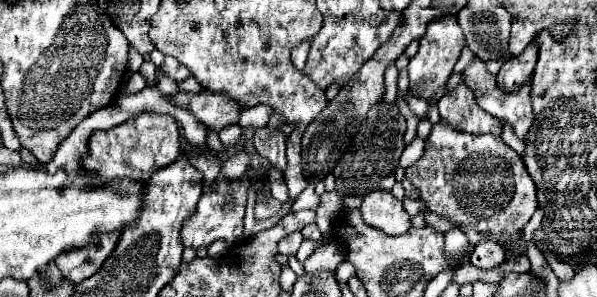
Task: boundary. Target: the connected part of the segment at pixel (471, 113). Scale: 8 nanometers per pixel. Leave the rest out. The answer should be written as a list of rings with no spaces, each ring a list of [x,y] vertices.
[[[458,84],[454,90],[450,90],[446,96],[438,100],[438,110],[444,122],[452,124],[454,130],[466,132],[466,134],[502,134],[502,122],[498,118],[492,118],[490,114],[484,114],[476,106],[476,100],[472,98],[472,90],[468,86]]]

